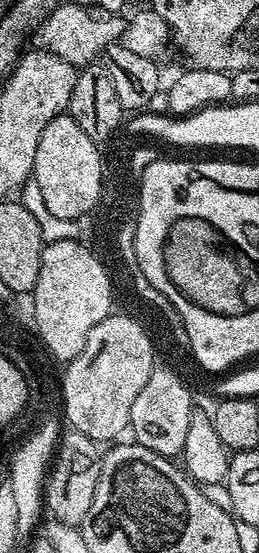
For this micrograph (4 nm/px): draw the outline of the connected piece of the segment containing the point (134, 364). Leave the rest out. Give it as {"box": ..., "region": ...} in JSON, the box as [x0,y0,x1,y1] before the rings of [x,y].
{"box":[62,315,150,443],"region":[[[109,315],[86,335],[86,347],[78,351],[74,360],[67,362],[62,369],[62,417],[68,421],[73,430],[88,435],[99,443],[112,443],[120,432],[129,428],[130,407],[134,407],[134,399],[138,399],[138,391],[146,387],[146,379],[150,379],[149,347],[144,333],[137,329],[132,321],[124,318],[113,318]]]}

